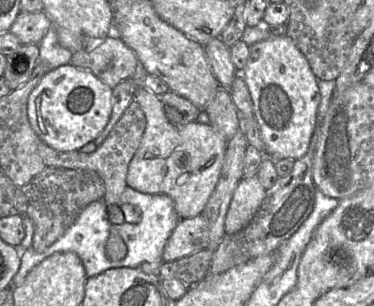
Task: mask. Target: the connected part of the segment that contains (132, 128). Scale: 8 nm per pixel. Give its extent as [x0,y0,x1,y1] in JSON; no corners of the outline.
[38,100,145,224]

